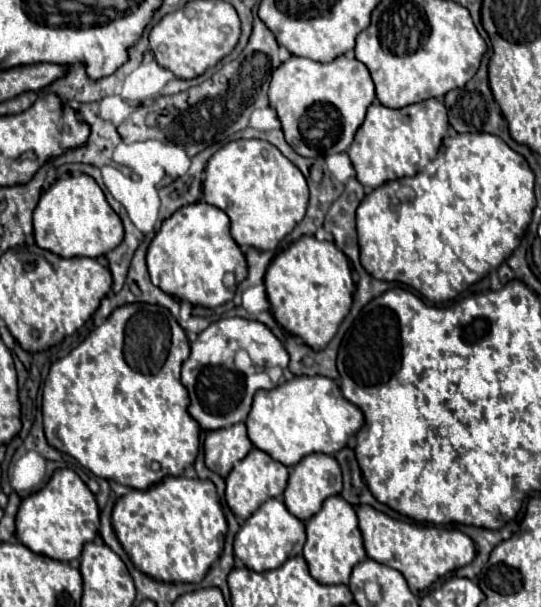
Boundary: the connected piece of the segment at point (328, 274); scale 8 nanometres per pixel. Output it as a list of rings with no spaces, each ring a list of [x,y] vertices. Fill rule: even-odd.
[[[302,236],[280,252],[268,266],[264,284],[276,322],[314,352],[326,348],[352,306],[354,282],[348,258],[334,242],[320,242],[314,236]]]

